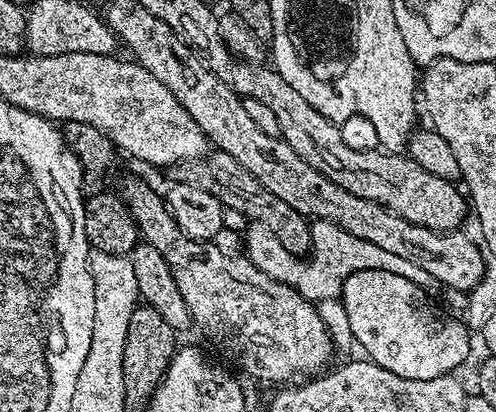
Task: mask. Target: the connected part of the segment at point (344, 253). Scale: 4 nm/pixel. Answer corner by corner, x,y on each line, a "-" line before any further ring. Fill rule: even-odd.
318,219
311,224
308,259
287,251
280,243
280,239
272,235
272,231
262,229
260,235
262,236
262,258
260,258
262,269
272,279
285,281
297,293
315,303
321,302
321,297
326,301
332,300
333,297
334,300
341,298
342,284
348,279
348,275
356,271
392,271
392,275
404,275
404,279
412,279
412,283
427,291
433,290
436,285
432,275
428,275
428,271
422,270
421,267
416,267
416,263
403,259
400,255
392,255
391,252
384,251
384,247
378,247
376,243
356,239
356,235
344,231
333,221

